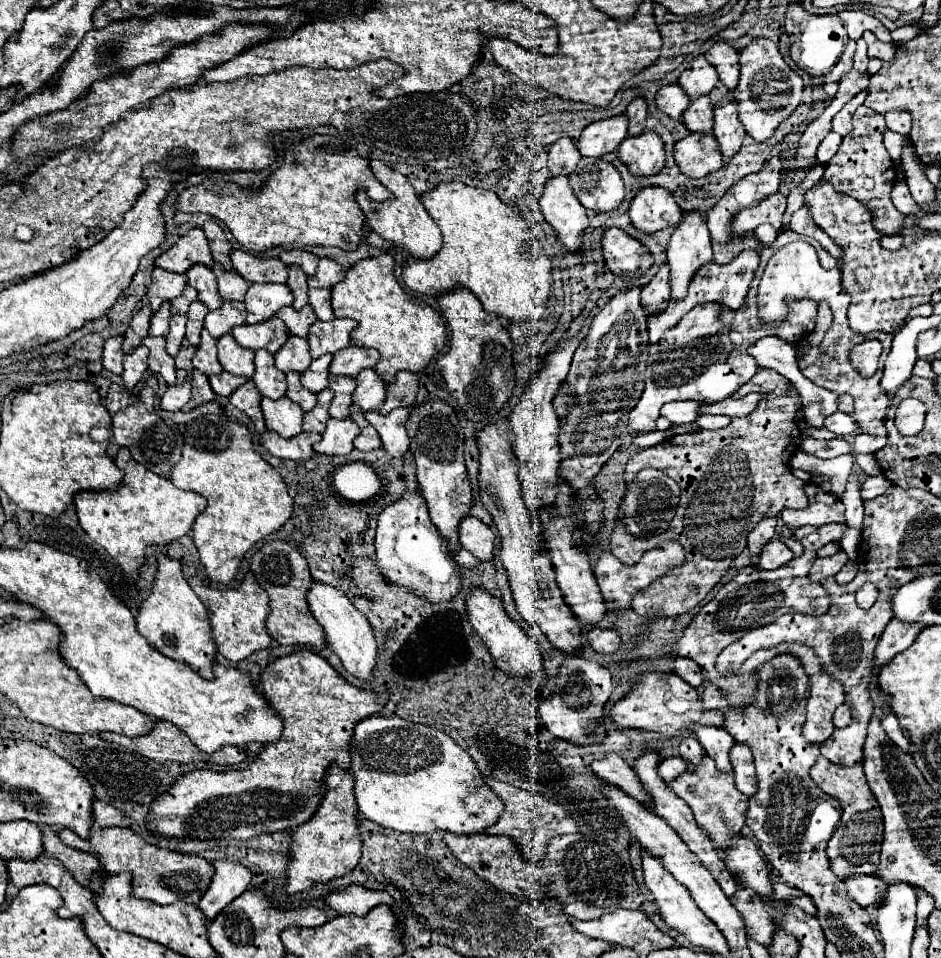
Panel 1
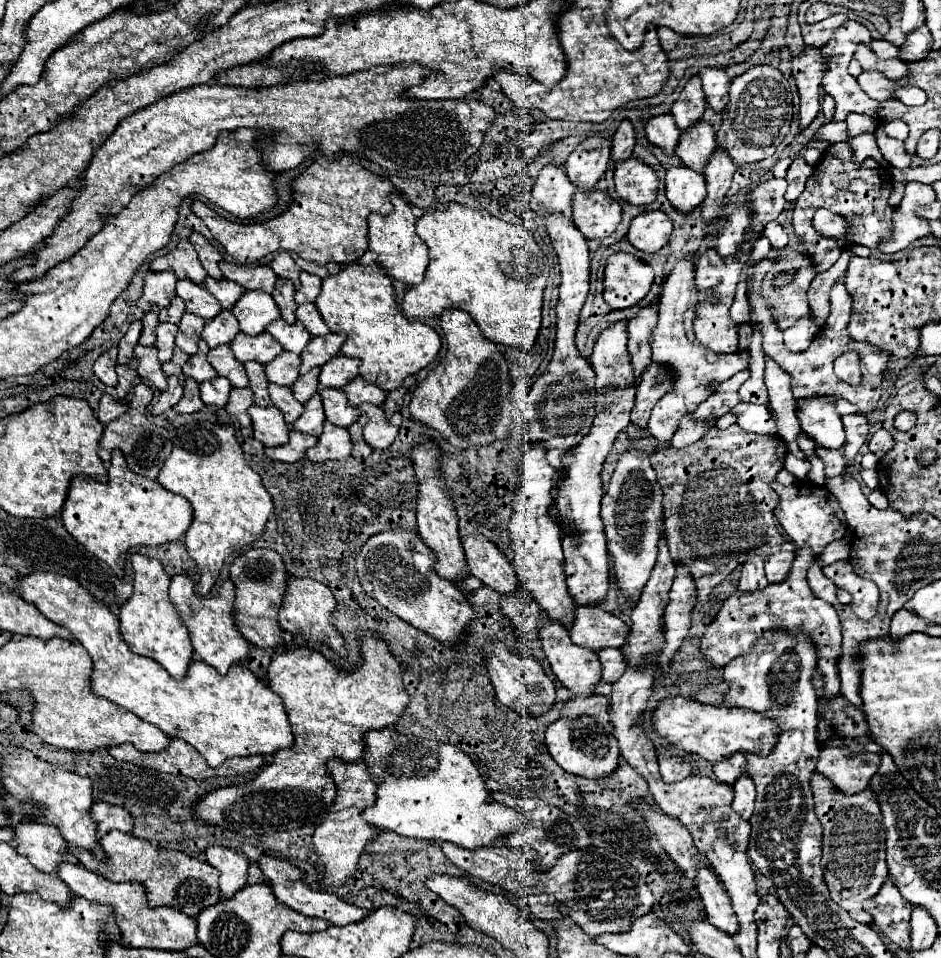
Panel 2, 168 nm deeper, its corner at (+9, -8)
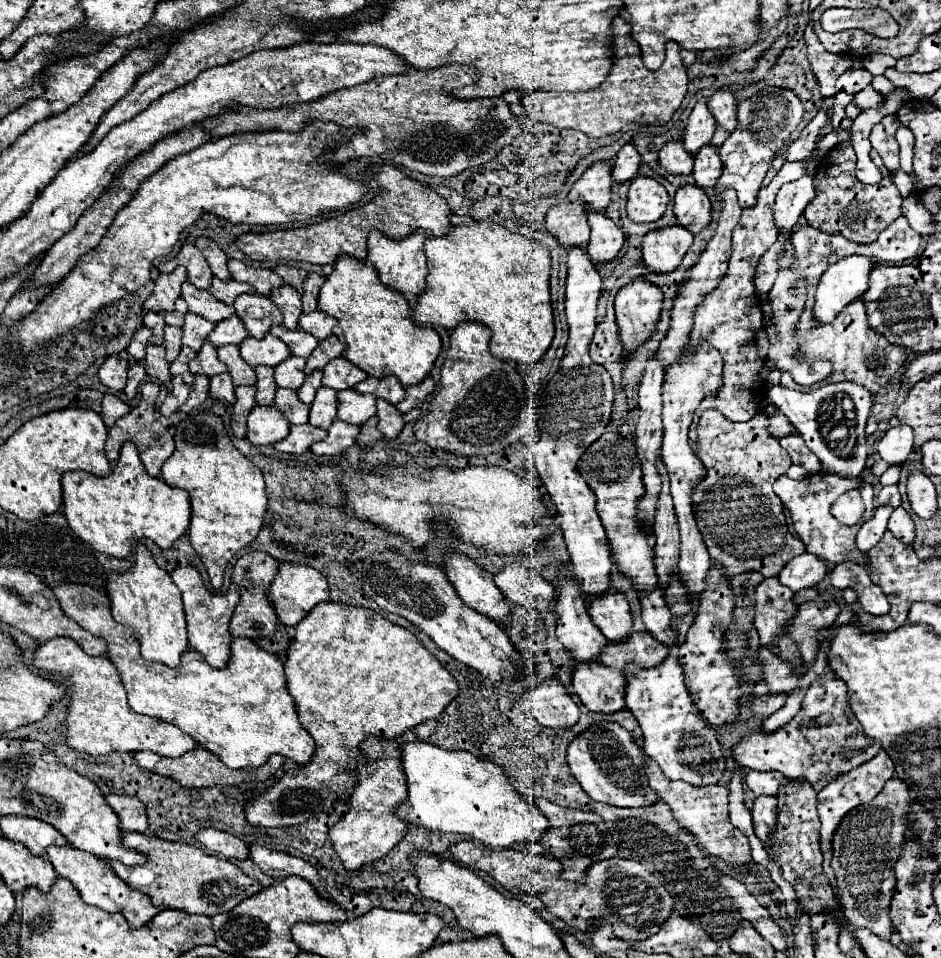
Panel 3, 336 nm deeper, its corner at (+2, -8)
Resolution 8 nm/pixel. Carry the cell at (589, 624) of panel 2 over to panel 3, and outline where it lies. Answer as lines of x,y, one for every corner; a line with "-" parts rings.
649,631
631,633
623,643
607,643
599,661
607,667
623,669
627,663
637,663
639,667
653,667
663,661
667,647
659,643

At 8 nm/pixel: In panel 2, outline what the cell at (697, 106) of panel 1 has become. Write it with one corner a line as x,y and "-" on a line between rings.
700,121
692,129
682,133
676,155
680,157
680,161
686,167
690,167
698,173
704,173
714,149
716,149
716,133
714,133
712,125

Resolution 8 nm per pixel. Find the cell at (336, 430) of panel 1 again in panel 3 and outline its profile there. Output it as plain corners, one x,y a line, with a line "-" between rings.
335,419
333,425
329,427
329,431
327,431
327,437
319,443
313,443
311,451
315,455
339,455
355,443
357,433
359,433
357,425

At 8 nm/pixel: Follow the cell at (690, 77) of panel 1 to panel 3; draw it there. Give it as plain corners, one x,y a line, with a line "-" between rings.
699,99
693,107
685,131
683,131
683,145
687,151
697,153
701,145
707,145
715,131
715,119
707,107
707,99

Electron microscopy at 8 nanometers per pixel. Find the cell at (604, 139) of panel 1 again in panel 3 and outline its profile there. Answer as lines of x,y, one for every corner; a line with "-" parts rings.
595,161
575,181
569,199
585,203
593,211
605,211
611,199
611,161

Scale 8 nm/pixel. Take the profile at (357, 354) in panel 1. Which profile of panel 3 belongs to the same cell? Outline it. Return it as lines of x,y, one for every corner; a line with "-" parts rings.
345,357
333,359
325,369
323,369
323,385
341,391
341,389
351,389
359,381
367,379
367,373
361,371
357,365
347,361

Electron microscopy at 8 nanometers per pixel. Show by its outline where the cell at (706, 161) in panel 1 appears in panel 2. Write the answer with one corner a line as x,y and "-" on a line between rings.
672,167
666,171
666,197
680,213
690,213
706,197
704,177
688,167

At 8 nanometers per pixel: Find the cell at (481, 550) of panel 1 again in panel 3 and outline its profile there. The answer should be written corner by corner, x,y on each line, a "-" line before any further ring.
519,563
503,567
495,575
495,585
509,601
527,611
555,611
555,591
551,583

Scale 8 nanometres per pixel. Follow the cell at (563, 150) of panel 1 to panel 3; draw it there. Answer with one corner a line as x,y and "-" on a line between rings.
557,199
557,203
547,209
545,227
567,249
575,245
585,249
589,243
589,223
581,203

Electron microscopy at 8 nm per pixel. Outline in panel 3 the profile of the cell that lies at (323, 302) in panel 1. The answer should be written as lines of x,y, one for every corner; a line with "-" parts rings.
313,311
313,313
303,313
299,319
299,327
307,333
311,333
313,337
317,337
319,341
323,341
325,337
329,337
333,333
333,327
337,325
337,321
329,315
325,315
323,311

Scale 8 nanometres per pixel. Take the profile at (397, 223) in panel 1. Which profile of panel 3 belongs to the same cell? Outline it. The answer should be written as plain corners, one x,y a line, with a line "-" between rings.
371,229
369,239
367,239
367,249
369,249
367,261
377,269
379,279
385,285
391,285
393,289
397,289
401,293
419,295
425,289
425,277
427,277
427,259
425,259
425,249
423,249
425,237
427,237
427,233
423,229
417,229
411,235
395,241
395,239
383,235
381,231

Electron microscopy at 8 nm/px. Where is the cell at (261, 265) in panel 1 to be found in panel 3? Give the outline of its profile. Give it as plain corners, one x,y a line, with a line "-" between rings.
229,259
227,267
229,267
229,273
235,281
243,281
243,283
253,285
255,291
261,295
269,295
271,289
283,285
283,279
279,279
279,275
275,275
275,271
271,271
271,269
251,267
251,265
245,265
243,261
237,261
237,259

